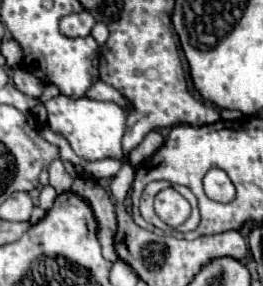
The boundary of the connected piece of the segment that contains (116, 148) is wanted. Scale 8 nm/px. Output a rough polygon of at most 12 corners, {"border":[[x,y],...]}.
{"border":[[57,95],[47,123],[85,161],[121,159],[127,113]]}

